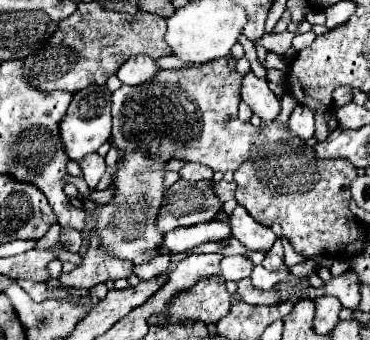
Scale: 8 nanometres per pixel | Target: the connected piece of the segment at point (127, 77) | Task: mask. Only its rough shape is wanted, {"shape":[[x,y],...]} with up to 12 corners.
{"shape":[[145,54],[129,58],[117,72],[127,86],[151,80],[159,68]]}

